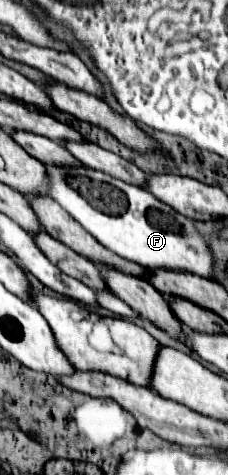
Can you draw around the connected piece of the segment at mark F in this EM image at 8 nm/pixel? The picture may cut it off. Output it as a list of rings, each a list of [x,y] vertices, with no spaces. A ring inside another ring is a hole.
[[[84,165],[44,167],[46,193],[100,245],[146,269],[182,269],[210,279],[210,243],[206,243],[206,237],[194,229],[188,217],[178,215],[172,207],[166,207],[166,203],[158,203],[158,199],[154,199],[148,191],[142,191],[142,187],[128,185],[108,173]]]

